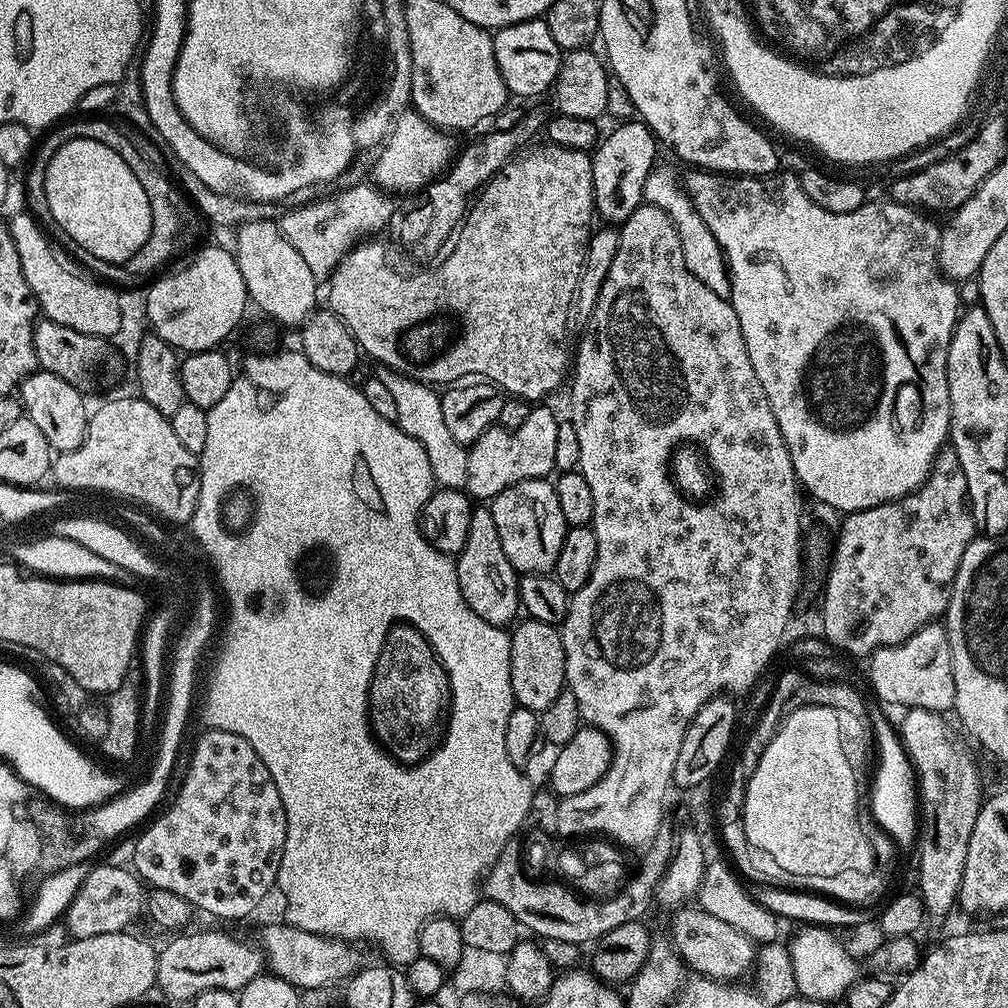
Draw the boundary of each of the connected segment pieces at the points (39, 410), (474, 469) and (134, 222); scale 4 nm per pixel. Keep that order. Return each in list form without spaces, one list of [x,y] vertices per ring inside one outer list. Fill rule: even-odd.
[[[43,370],[30,373],[18,385],[18,399],[22,405],[23,415],[32,420],[34,426],[42,430],[42,434],[46,434],[46,442],[53,453],[74,450],[86,434],[90,408],[84,405],[84,396],[79,392],[80,390],[77,385]]]
[[[544,406],[533,407],[536,409],[513,432],[507,432],[501,426],[490,427],[467,449],[465,489],[473,501],[491,502],[495,496],[502,494],[502,490],[518,482],[542,480],[553,475],[560,420],[550,409],[540,407]]]
[[[78,138],[56,149],[45,168],[46,199],[58,225],[105,265],[124,264],[150,238],[152,215],[142,182],[110,146]]]

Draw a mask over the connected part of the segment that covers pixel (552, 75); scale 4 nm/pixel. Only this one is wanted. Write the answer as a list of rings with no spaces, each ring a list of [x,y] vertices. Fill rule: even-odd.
[[[544,18],[523,20],[505,28],[495,29],[492,45],[502,82],[506,82],[513,97],[540,96],[547,88],[549,91],[555,85],[562,63],[562,51]]]

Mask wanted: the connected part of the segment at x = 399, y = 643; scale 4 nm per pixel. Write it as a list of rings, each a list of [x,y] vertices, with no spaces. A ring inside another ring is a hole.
[[[403,622],[388,631],[388,638],[377,658],[376,668],[378,676],[372,676],[372,683],[368,687],[369,705],[375,700],[408,700],[408,704],[416,704],[416,708],[420,708],[420,700],[424,700],[424,712],[408,712],[408,720],[424,720],[424,724],[412,724],[412,728],[396,728],[396,732],[392,732],[392,736],[400,736],[400,740],[404,740],[404,748],[400,748],[400,744],[386,746],[387,751],[400,763],[417,764],[419,760],[426,759],[432,749],[439,745],[445,731],[446,713],[450,708],[452,694],[448,672],[435,650],[429,646],[426,637],[411,624]],[[390,680],[400,682],[396,688],[390,688]]]

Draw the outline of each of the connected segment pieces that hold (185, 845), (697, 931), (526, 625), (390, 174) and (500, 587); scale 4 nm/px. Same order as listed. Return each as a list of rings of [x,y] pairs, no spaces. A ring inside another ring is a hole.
[[[217,728],[205,733],[192,752],[184,785],[172,809],[165,816],[157,815],[143,829],[145,832],[136,840],[130,864],[145,885],[181,895],[193,909],[200,911],[201,908],[220,920],[240,920],[250,915],[277,883],[276,875],[286,846],[286,810],[274,778],[266,770],[266,762],[258,758],[246,738]]]
[[[682,908],[674,920],[678,926],[672,932],[673,947],[680,955],[680,959],[685,965],[697,975],[708,977],[713,980],[723,982],[734,982],[743,978],[747,971],[748,973],[755,965],[757,949],[755,943],[748,936],[742,934],[740,930],[734,929],[734,926],[729,926],[725,921],[720,921],[712,914],[707,914],[706,911],[698,910],[688,912],[689,909]]]
[[[531,618],[522,620],[510,632],[512,638],[512,649],[510,650],[512,698],[519,707],[539,714],[546,710],[546,706],[550,706],[550,702],[554,702],[554,698],[558,698],[560,692],[565,691],[566,654],[557,625]]]
[[[405,110],[396,117],[391,132],[379,149],[380,157],[372,168],[371,179],[388,194],[419,193],[453,163],[452,140],[451,135],[426,122],[426,118],[419,116],[415,110]]]
[[[473,507],[470,534],[466,538],[466,546],[462,546],[460,555],[455,557],[455,562],[458,586],[470,610],[474,610],[478,618],[499,628],[511,625],[517,619],[516,611],[519,613],[522,608],[519,598],[520,576],[510,558],[506,558],[506,550],[502,550],[502,538],[498,538],[498,525],[494,522],[491,507]]]

